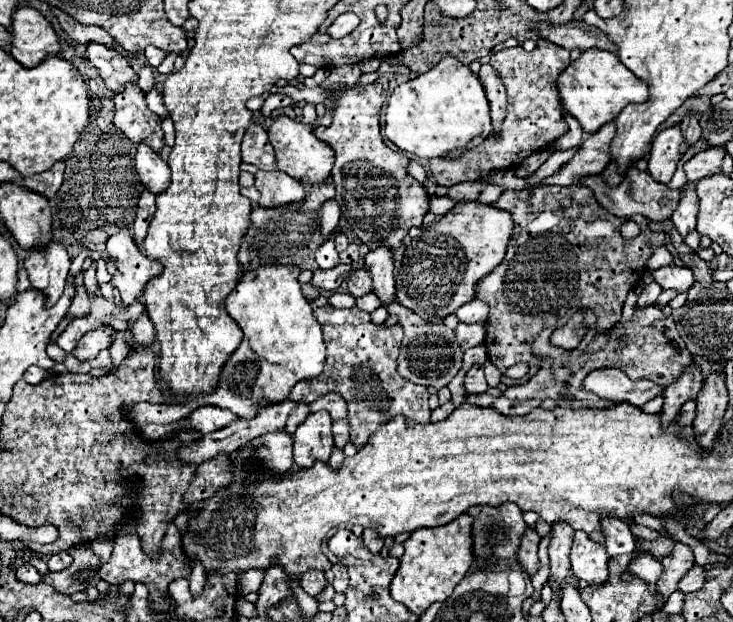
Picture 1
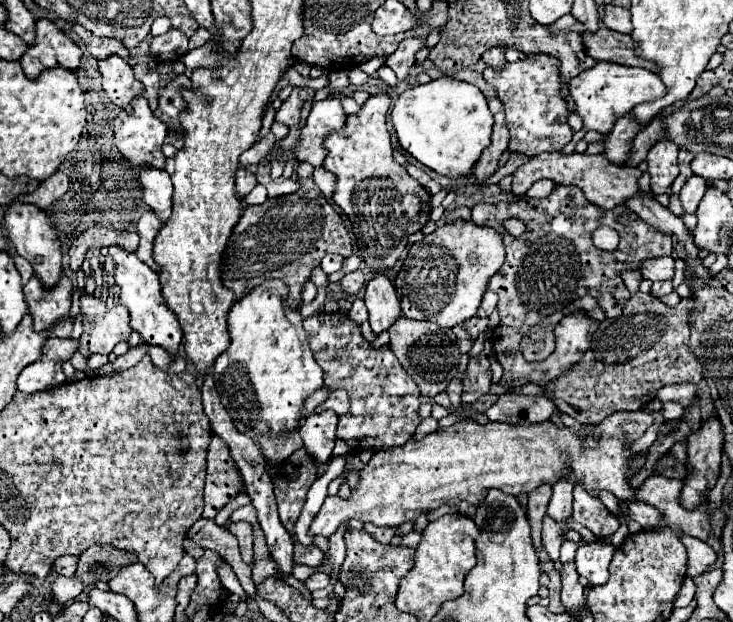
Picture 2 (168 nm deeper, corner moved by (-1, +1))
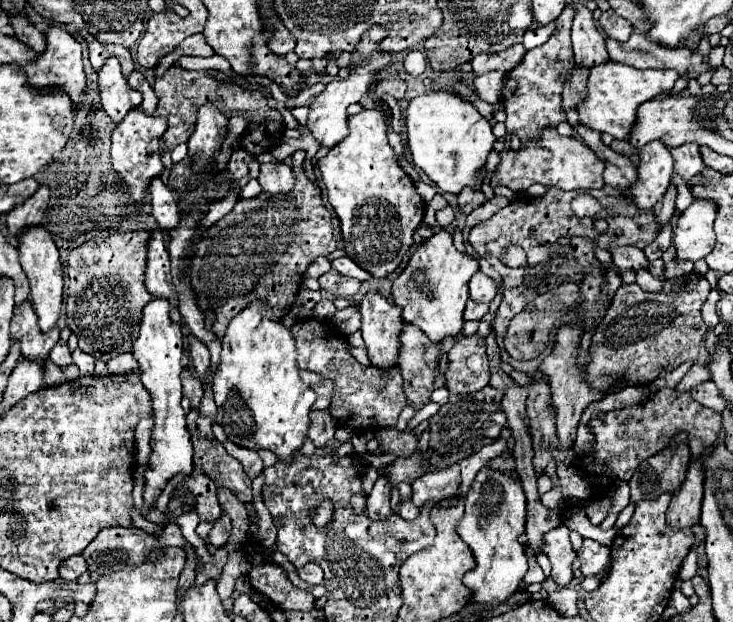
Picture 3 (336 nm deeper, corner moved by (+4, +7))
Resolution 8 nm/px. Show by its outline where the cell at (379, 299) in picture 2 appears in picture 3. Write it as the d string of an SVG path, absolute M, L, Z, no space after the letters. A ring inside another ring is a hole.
M368 292L360 302L362 336L374 366L394 366L398 362L398 334L402 328L400 306L390 302L380 292Z

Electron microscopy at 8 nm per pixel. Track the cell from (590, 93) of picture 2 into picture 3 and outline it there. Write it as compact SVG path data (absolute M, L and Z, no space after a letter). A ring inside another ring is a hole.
M604 62L600 66L594 66L588 76L586 84L586 98L576 106L580 114L580 122L592 130L608 132L610 136L618 140L626 140L630 134L630 128L634 124L636 108L652 100L658 94L668 94L676 82L678 74L676 70L638 70L626 64L618 62Z

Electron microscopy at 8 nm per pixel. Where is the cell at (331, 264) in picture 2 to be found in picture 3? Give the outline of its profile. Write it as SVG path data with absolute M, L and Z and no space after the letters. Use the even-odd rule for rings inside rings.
M342 256L342 258L336 258L332 260L332 270L344 274L344 276L352 276L352 278L358 278L358 280L366 280L368 278L368 272L362 270L352 258L348 256Z

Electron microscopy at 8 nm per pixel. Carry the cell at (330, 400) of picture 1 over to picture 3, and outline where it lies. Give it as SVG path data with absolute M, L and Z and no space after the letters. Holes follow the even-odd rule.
M324 378L316 388L314 392L318 394L312 410L320 410L320 408L328 408L330 402L332 402L332 392L334 392L334 382L330 382L328 378Z

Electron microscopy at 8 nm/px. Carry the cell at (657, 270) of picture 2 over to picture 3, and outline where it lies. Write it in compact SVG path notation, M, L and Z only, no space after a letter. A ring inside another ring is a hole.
M632 246L616 248L610 254L612 254L612 260L614 260L614 266L618 266L620 270L628 268L628 270L638 272L638 270L650 266L650 260L646 258L646 254L640 248L632 248Z

